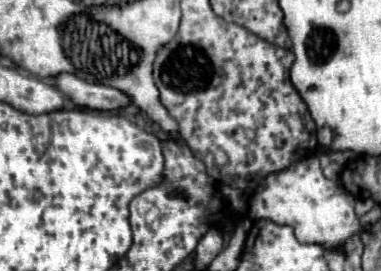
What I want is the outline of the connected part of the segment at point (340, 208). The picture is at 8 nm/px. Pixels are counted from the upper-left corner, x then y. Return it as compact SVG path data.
M310 156L308 160L300 160L298 164L268 176L264 186L250 198L250 204L256 206L252 206L248 214L254 220L268 218L276 224L292 226L302 244L318 244L324 250L344 252L346 240L362 232L360 220L354 212L354 202L354 196L350 196L340 182L324 178L318 156Z

